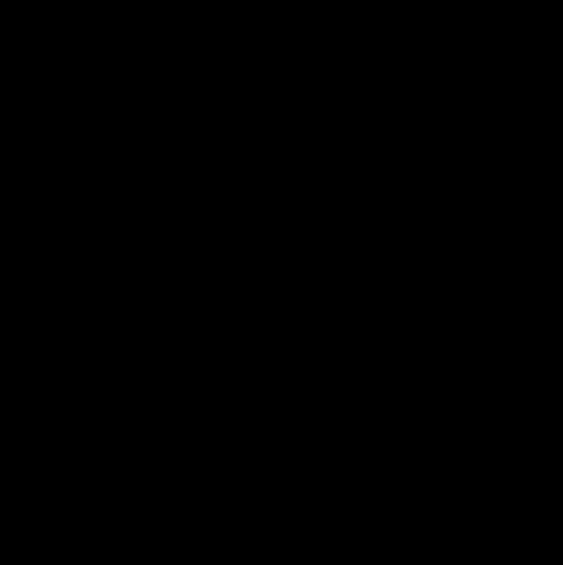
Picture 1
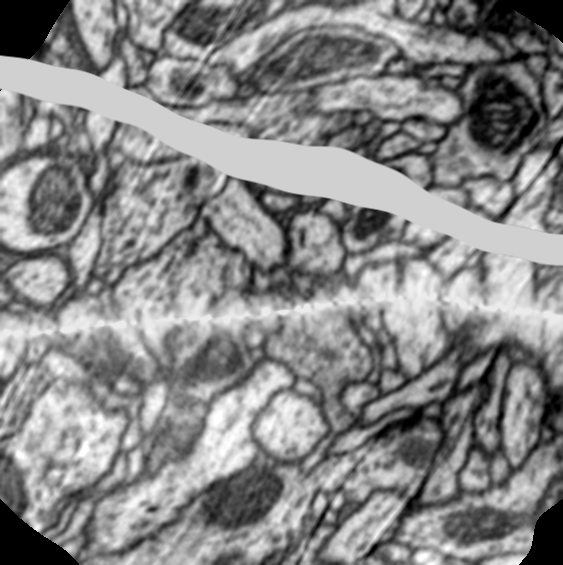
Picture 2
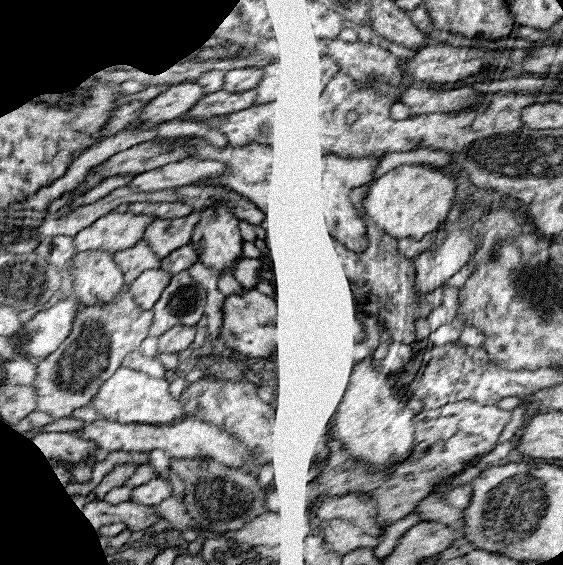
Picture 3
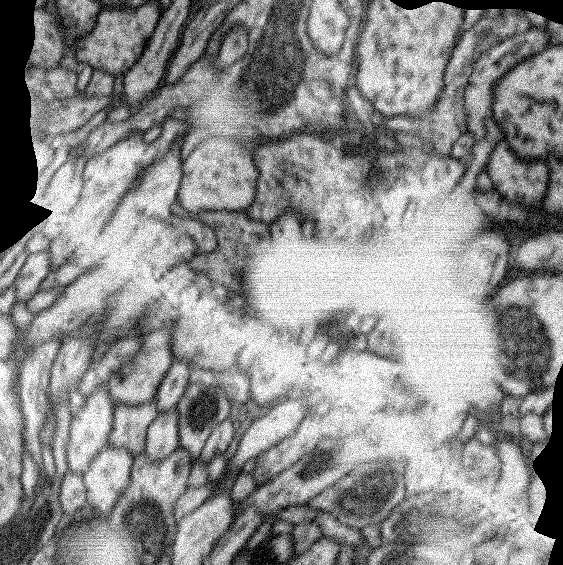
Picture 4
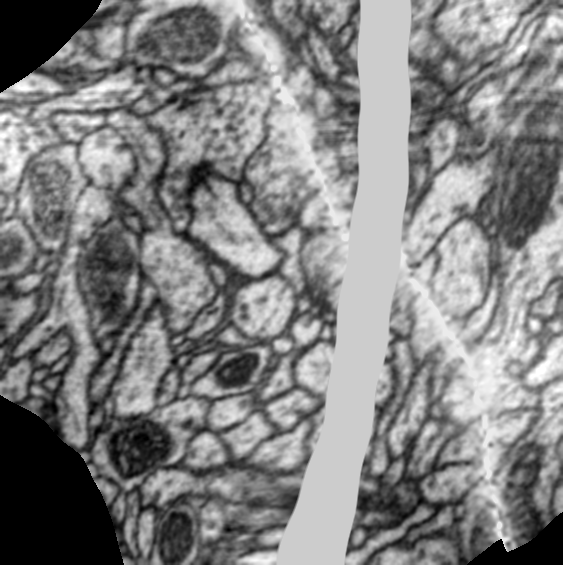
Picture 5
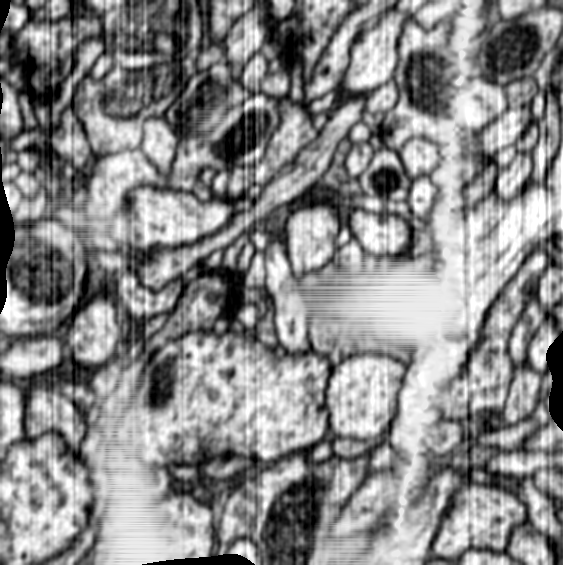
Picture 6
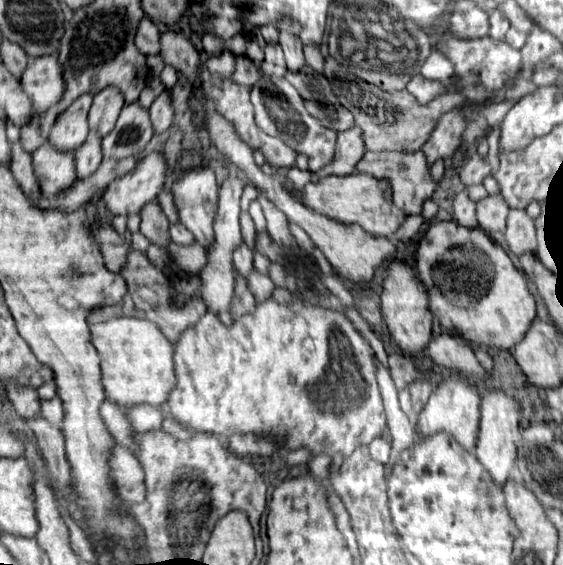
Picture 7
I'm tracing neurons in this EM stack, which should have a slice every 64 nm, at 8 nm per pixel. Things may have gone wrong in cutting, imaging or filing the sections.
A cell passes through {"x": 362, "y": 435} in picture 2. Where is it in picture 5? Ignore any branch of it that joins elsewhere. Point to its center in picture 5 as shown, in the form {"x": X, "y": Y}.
{"x": 479, "y": 321}

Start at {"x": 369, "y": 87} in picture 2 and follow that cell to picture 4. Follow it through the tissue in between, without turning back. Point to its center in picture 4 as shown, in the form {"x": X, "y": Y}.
{"x": 194, "y": 536}

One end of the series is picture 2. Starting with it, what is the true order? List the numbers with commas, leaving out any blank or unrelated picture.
2, 5, 3, 4, 6, 7

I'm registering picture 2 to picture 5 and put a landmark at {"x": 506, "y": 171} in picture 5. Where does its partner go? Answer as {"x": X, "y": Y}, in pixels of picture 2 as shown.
{"x": 226, "y": 477}

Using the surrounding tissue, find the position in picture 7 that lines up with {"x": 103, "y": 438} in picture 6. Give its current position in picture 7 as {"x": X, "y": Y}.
{"x": 394, "y": 430}

